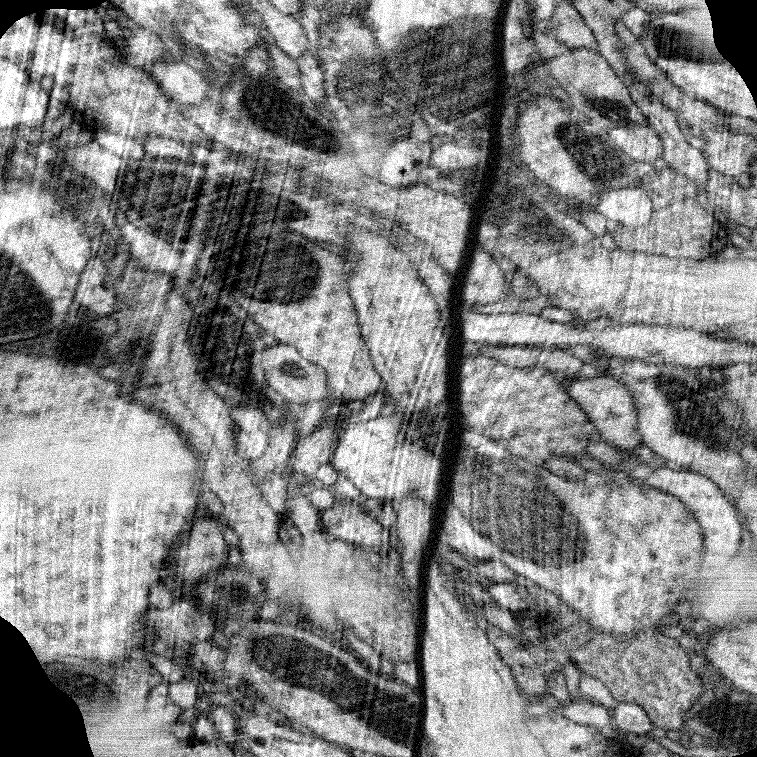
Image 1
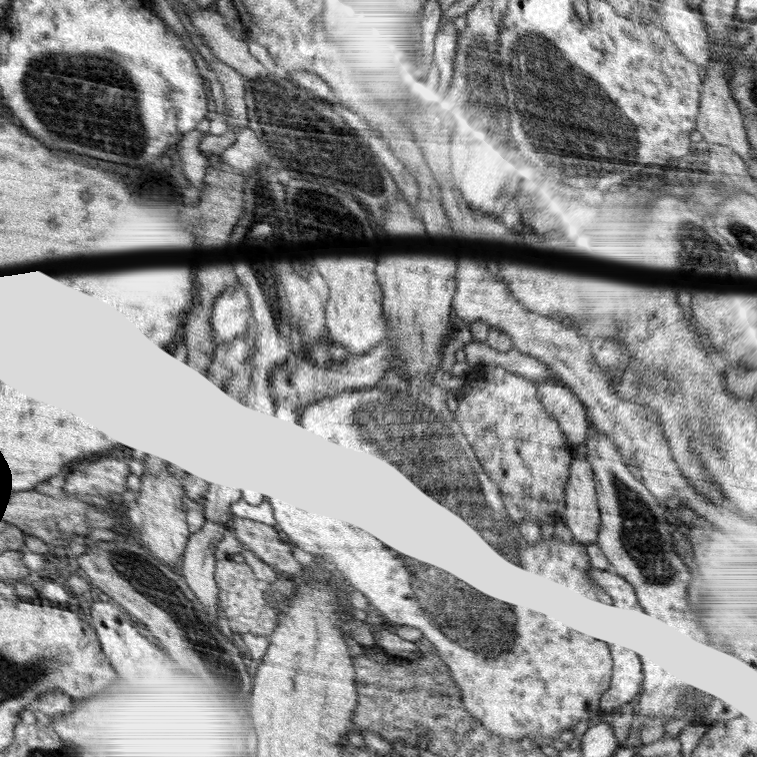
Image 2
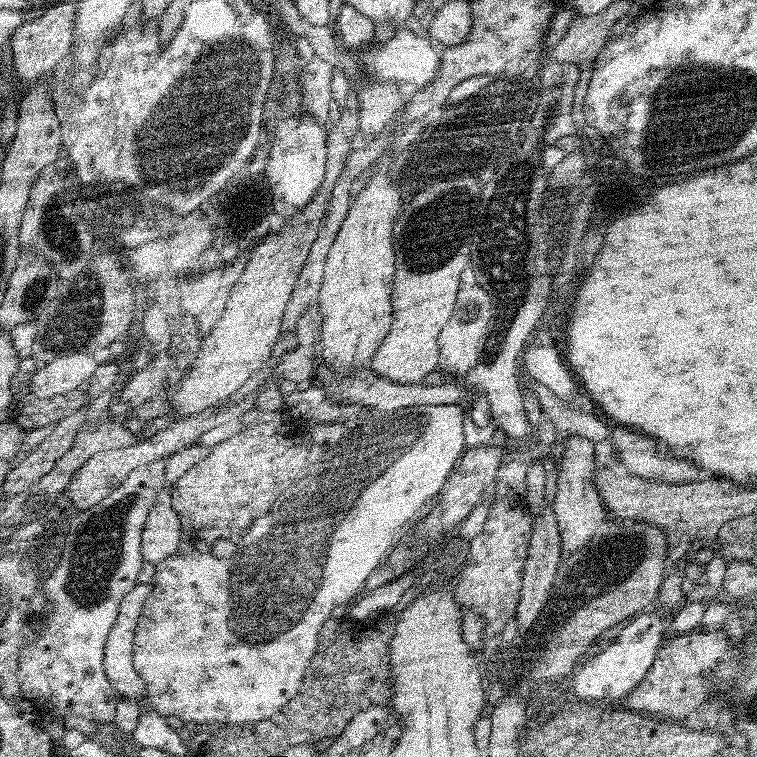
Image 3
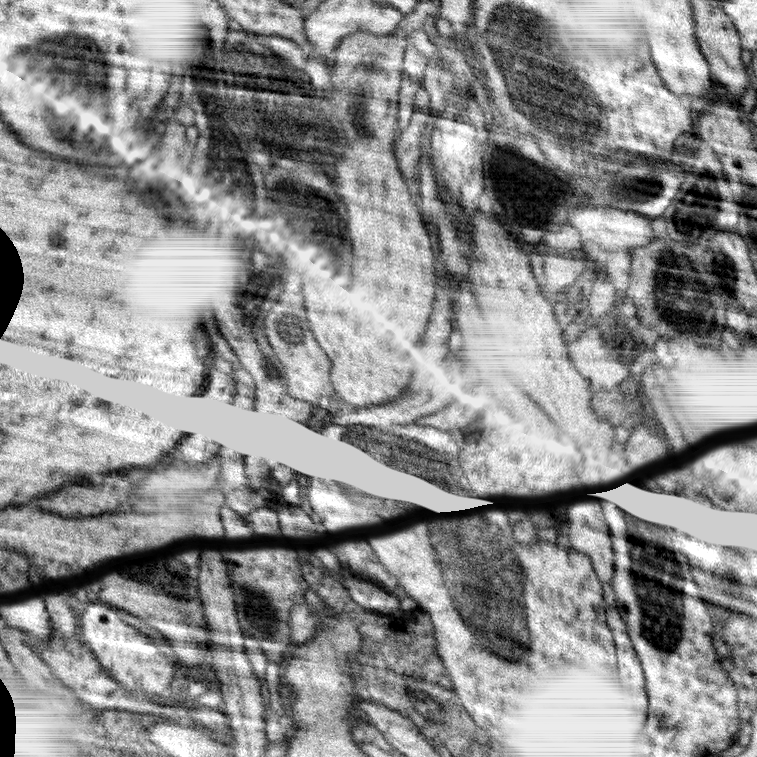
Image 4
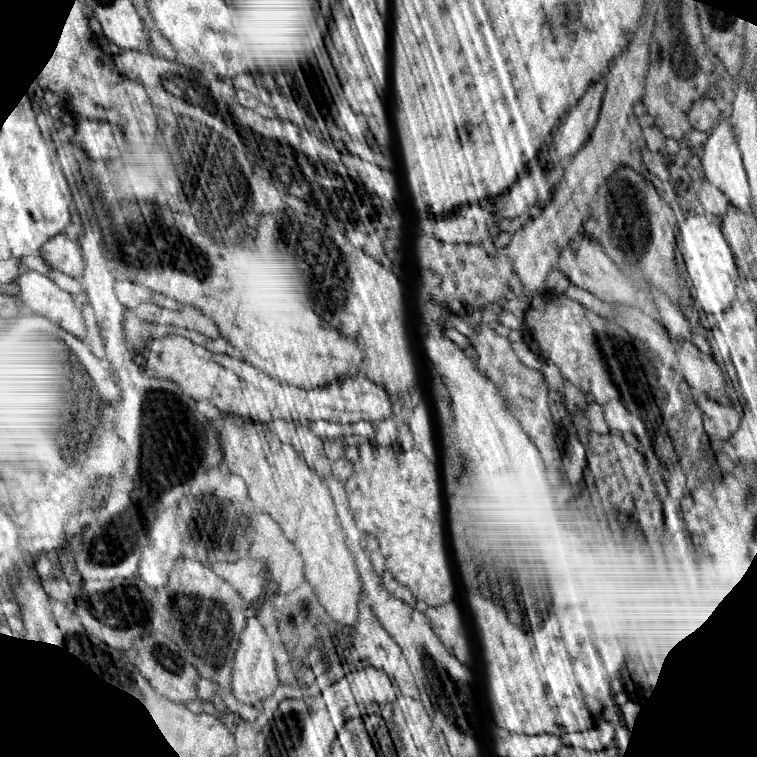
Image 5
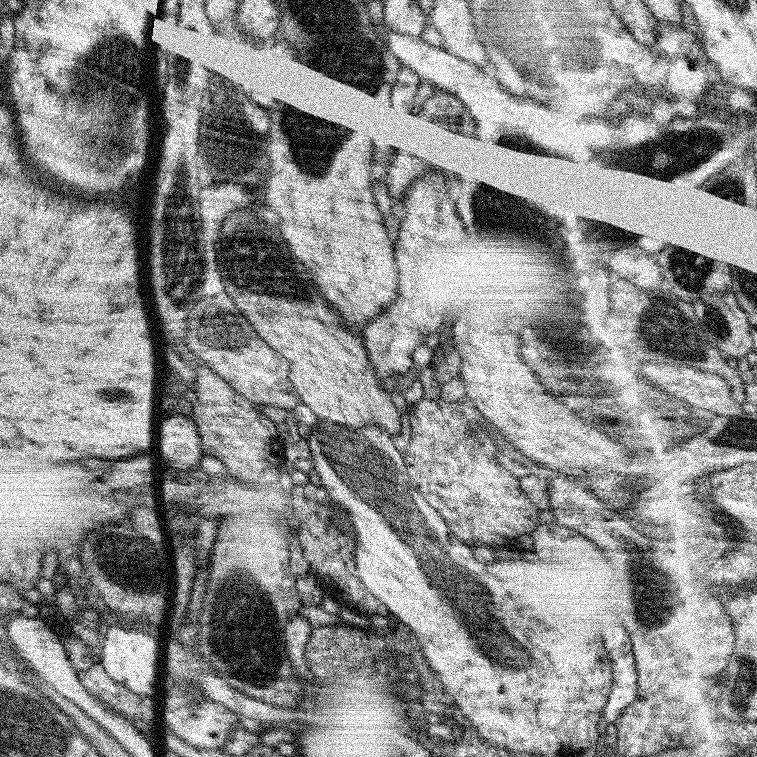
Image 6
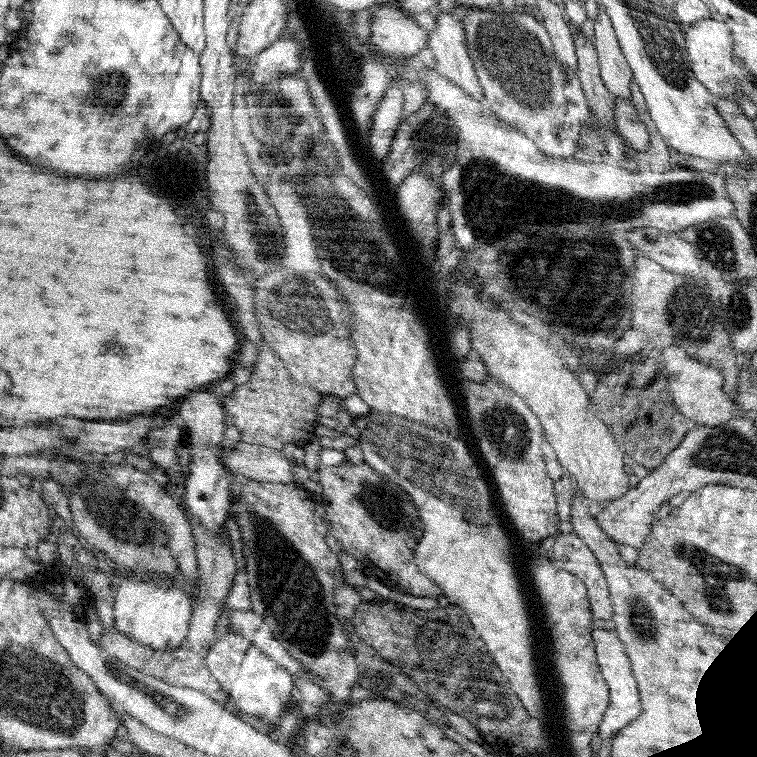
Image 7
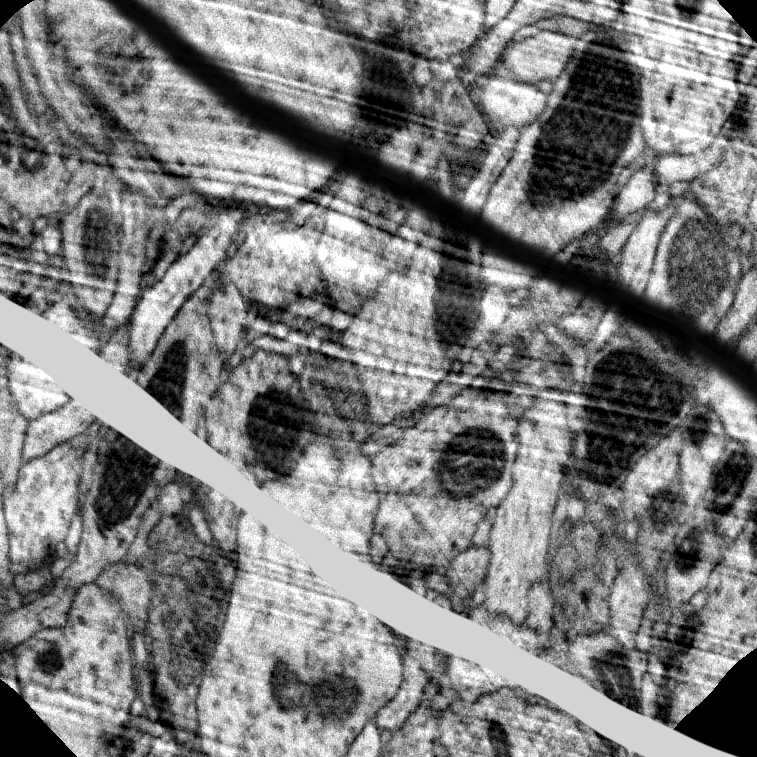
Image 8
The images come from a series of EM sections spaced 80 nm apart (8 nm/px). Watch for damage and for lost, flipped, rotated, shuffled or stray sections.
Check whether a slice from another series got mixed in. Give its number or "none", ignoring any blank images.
none

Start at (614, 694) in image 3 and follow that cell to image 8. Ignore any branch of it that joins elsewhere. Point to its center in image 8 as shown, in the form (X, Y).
(40, 379)

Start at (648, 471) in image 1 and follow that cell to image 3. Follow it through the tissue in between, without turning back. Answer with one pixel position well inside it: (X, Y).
(117, 651)

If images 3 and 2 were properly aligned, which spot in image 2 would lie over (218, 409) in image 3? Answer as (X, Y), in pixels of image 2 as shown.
(551, 334)

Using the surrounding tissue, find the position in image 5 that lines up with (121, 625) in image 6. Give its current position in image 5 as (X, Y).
(677, 231)

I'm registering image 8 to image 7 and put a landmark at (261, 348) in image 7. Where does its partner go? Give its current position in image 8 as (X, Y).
(327, 202)

